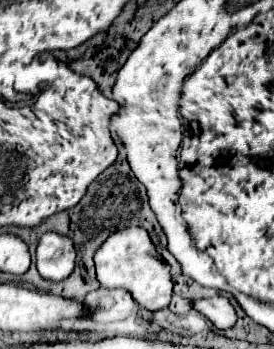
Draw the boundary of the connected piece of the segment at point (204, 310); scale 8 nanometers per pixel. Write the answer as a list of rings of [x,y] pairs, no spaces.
[[[214,296],[214,298],[206,298],[206,300],[202,298],[202,300],[194,300],[190,304],[220,330],[226,330],[236,322],[236,312],[234,312],[232,304],[222,296]]]

